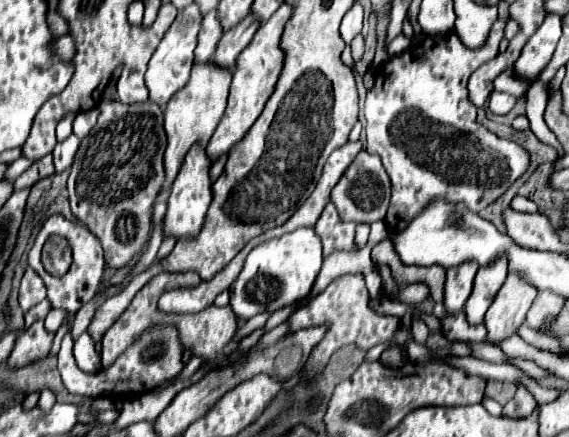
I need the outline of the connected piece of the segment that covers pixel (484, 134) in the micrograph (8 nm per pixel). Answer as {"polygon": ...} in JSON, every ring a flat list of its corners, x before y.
{"polygon":[[497,20,487,38,487,44,479,50,465,48,455,32,443,36,429,36,419,46,405,50,389,58,375,72,375,84,365,98,367,118,367,152,379,154,383,166,391,178,391,204,385,222,391,232,403,232,423,208,433,200,463,202,471,212,481,212,489,202,501,196,507,186,517,180,529,166,529,154,511,140,497,138,487,128,475,122,475,106,469,102,467,82,469,76,487,60,497,54,503,38,505,20]]}

